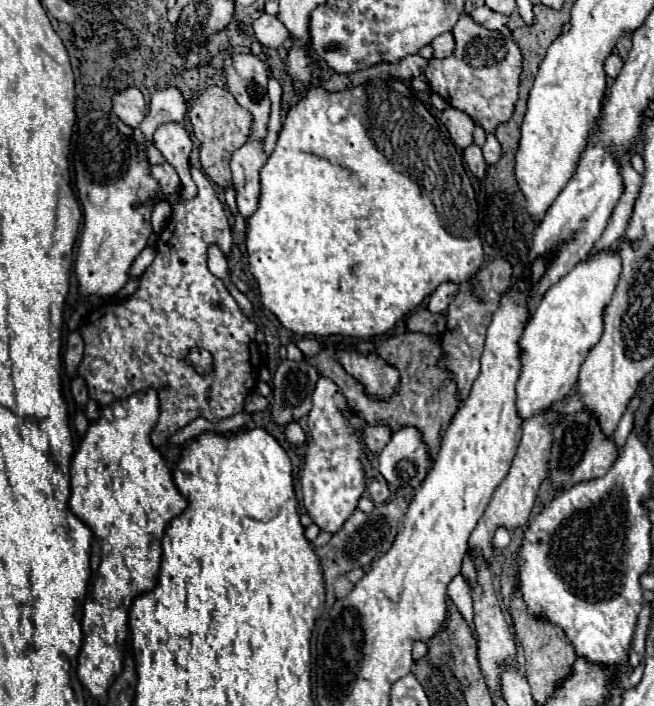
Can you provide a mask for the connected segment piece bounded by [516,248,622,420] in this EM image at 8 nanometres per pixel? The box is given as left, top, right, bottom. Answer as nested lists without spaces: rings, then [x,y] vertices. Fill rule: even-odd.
[[[618,248],[596,252],[544,294],[520,340],[522,374],[516,384],[516,404],[524,420],[562,400],[576,384],[580,364],[602,336],[604,308],[612,298],[620,272],[622,260]]]

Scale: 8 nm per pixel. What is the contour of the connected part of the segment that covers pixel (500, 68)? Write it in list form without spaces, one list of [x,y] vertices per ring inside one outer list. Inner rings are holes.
[[[470,14],[460,16],[452,34],[456,38],[456,48],[448,58],[442,58],[442,60],[432,58],[430,60],[430,66],[426,70],[428,84],[430,84],[432,92],[440,94],[452,108],[466,112],[478,126],[484,128],[486,134],[492,134],[496,130],[496,126],[502,122],[508,122],[512,112],[514,112],[514,104],[518,100],[520,72],[522,72],[522,54],[510,36],[502,36],[500,32],[486,30],[484,26],[478,26],[470,18]]]

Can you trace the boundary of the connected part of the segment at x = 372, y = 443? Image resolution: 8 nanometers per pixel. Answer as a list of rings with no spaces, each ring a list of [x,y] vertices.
[[[364,426],[364,442],[370,458],[378,458],[378,450],[390,440],[390,428],[386,426]]]

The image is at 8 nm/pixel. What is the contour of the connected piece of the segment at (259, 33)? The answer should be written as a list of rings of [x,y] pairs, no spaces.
[[[262,14],[258,20],[254,20],[252,28],[256,40],[268,48],[278,48],[286,38],[290,38],[286,26],[282,26],[282,22],[270,14]]]

